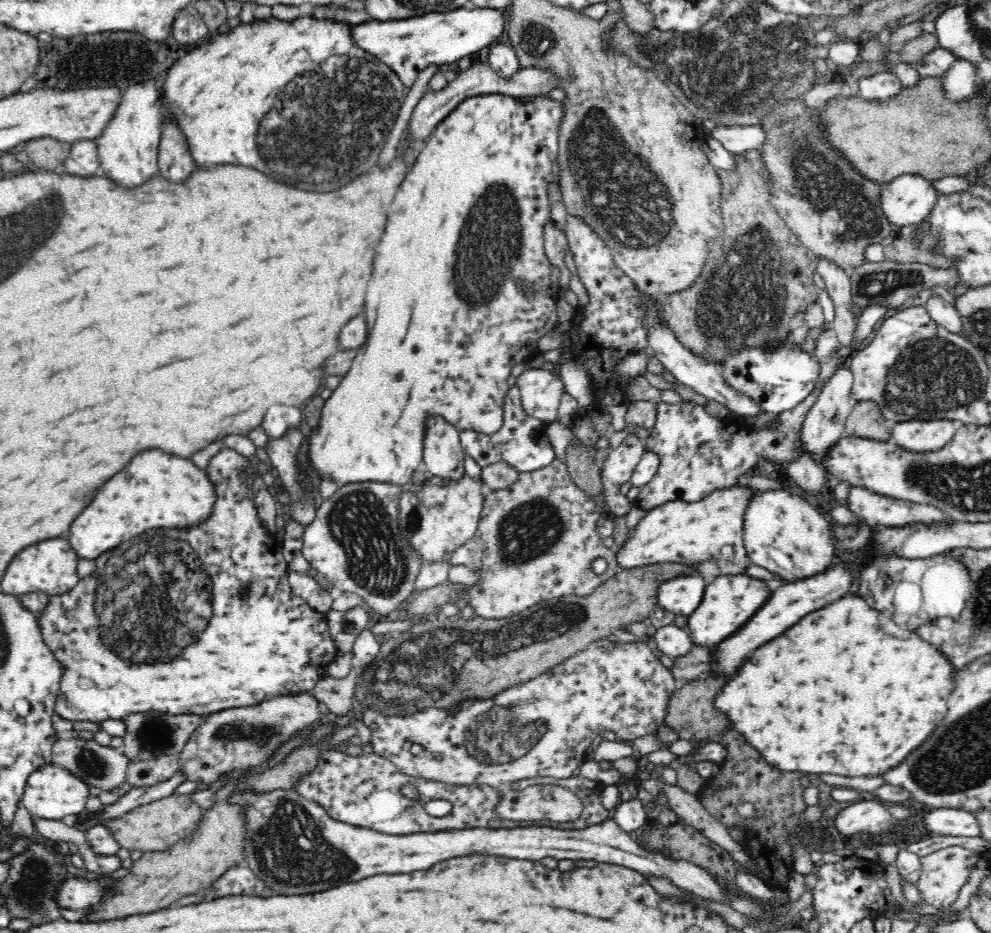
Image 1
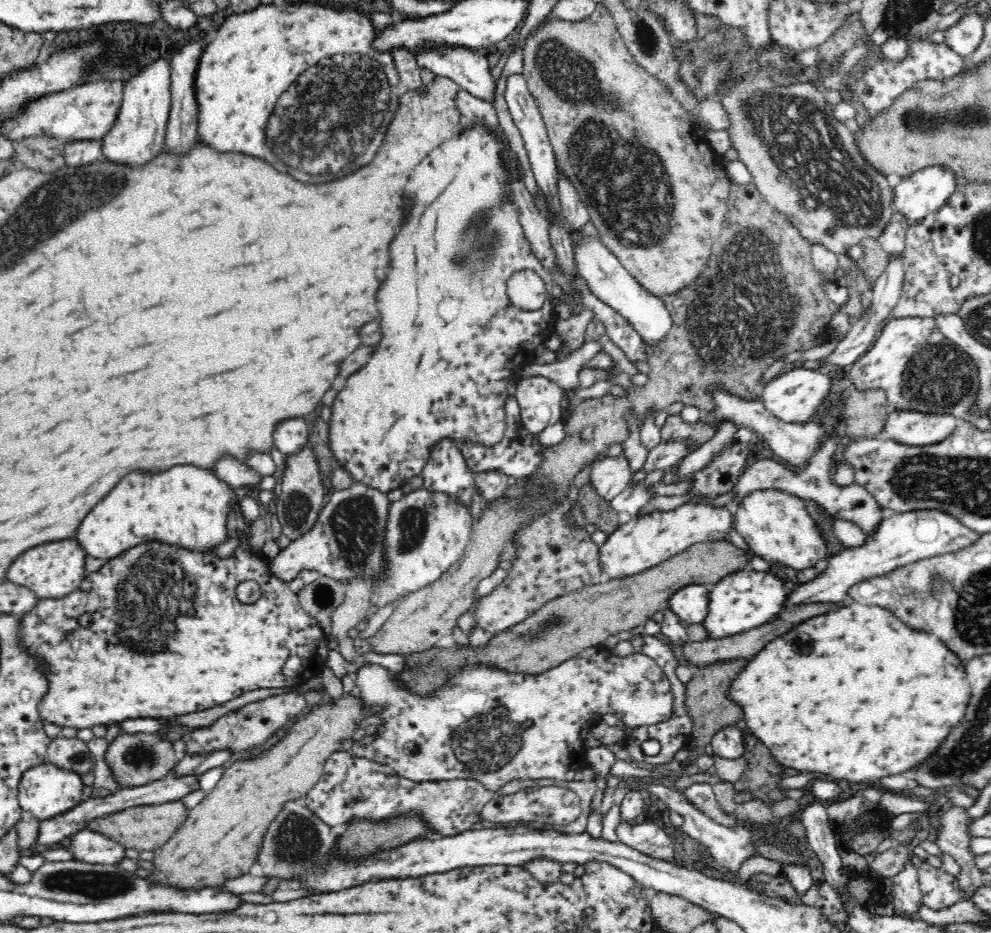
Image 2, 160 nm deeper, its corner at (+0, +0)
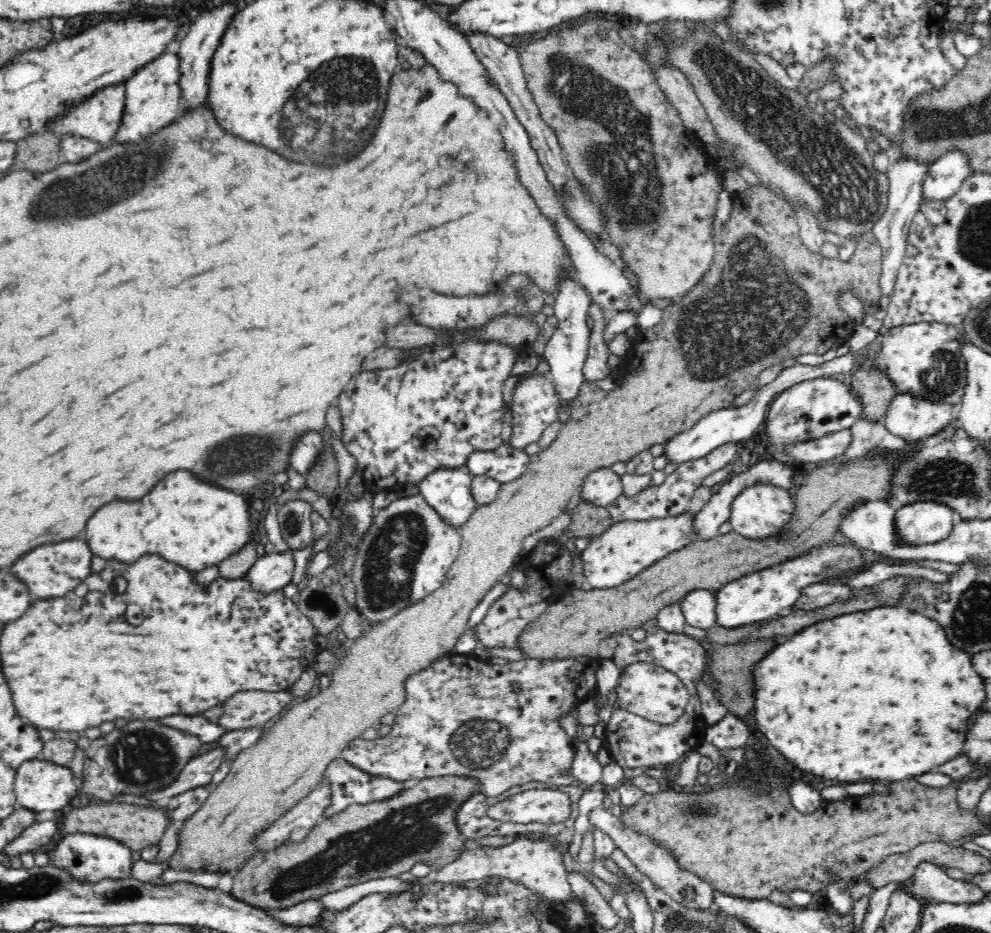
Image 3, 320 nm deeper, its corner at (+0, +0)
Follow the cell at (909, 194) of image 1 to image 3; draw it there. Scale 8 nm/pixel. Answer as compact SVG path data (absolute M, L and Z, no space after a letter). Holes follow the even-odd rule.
M954 148L944 152L934 163L930 163L924 180L924 200L944 201L951 198L972 173L970 158L963 150Z

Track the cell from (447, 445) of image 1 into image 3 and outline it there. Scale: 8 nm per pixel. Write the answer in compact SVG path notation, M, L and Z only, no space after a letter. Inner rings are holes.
M438 469L419 482L419 494L440 515L444 523L458 530L478 507L470 492L470 480L472 475L466 469Z

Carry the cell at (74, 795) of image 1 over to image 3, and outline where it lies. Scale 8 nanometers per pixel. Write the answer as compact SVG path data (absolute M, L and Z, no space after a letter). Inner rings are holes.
M42 758L26 760L18 766L14 780L14 793L17 804L41 816L50 816L53 813L61 814L70 800L76 796L78 783L64 764L44 761Z

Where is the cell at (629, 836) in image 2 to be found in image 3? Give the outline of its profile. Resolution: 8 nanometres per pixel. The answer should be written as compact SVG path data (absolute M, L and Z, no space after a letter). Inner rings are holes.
M603 806L596 807L588 813L588 821L592 830L599 829L605 832L613 840L615 846L635 864L641 873L644 872L646 876L650 876L650 879L664 889L665 893L669 894L676 902L696 910L704 910L704 908L710 908L711 905L714 905L712 904L712 894L715 892L712 892L708 882L680 869L676 865L674 855L656 843L652 843L652 839L622 826L618 821L616 811L610 811Z

